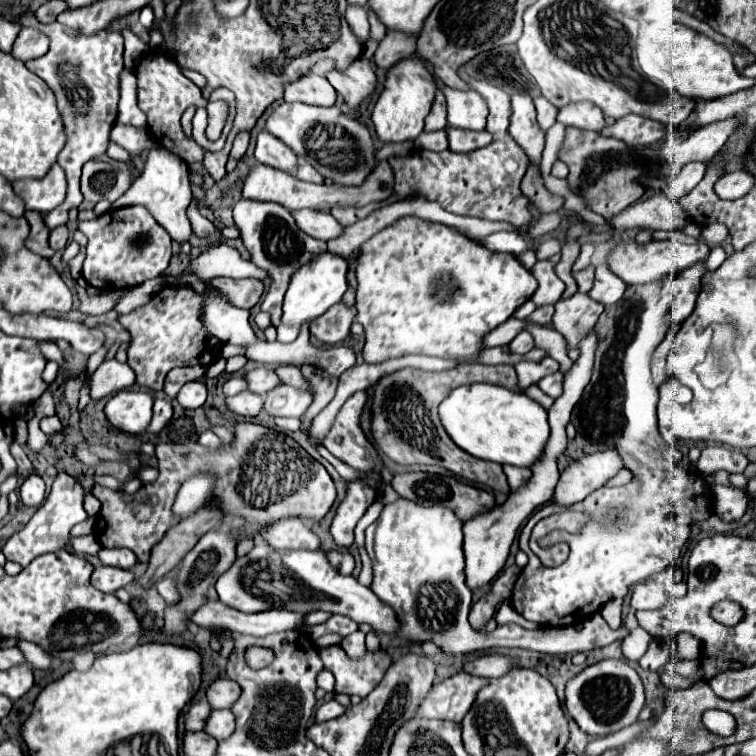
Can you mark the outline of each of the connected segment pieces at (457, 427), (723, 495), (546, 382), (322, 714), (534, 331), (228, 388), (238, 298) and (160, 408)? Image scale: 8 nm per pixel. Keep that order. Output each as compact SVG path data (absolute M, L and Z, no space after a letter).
M470 384L452 390L440 404L440 420L450 438L468 454L498 464L530 468L542 458L550 438L546 410L526 394L514 394L496 384Z
M720 486L712 488L714 494L714 514L720 520L740 520L748 508L748 496L740 488Z
M556 372L556 374L550 374L550 376L542 378L542 380L538 382L538 388L540 388L542 392L546 392L548 396L556 398L556 396L560 394L560 372Z
M336 700L324 702L318 710L316 710L316 722L326 722L332 718L338 718L346 708L342 708L342 704L338 704Z
M524 320L524 330L534 336L534 342L538 348L546 348L548 356L560 362L560 372L566 372L570 370L570 366L574 366L574 362L568 358L566 340L560 332L556 332L554 328L544 328L532 320Z
M236 374L236 376L228 378L228 380L224 382L222 390L224 390L224 394L226 394L226 396L234 396L234 394L246 392L246 390L248 390L248 386L246 386L246 376L240 376L240 374Z
M218 278L218 288L222 288L222 296L228 298L234 306L250 310L262 296L262 282L260 280L232 280L232 278Z
M156 398L154 402L154 418L150 422L148 432L160 432L172 418L174 410L172 410L172 402L166 398Z

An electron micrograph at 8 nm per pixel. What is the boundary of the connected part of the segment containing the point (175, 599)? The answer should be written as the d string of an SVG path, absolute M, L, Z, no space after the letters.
M166 576L164 580L160 580L156 590L166 600L168 606L176 606L182 600L182 596L178 594L178 588L176 588L176 576Z

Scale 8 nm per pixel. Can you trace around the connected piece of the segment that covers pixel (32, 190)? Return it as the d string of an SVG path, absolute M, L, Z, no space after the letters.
M54 164L44 178L38 180L18 180L12 184L16 194L24 200L28 210L48 214L58 208L66 198L66 174Z

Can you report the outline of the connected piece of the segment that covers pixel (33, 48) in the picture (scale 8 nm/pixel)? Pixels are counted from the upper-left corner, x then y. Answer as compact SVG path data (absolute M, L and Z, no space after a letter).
M22 28L16 42L14 42L14 50L12 56L26 62L38 56L44 56L48 52L48 38L46 34L42 34L40 30L34 28Z

